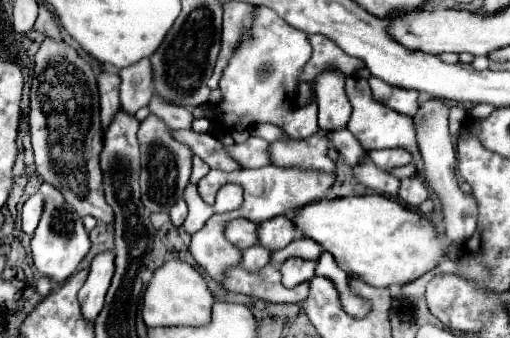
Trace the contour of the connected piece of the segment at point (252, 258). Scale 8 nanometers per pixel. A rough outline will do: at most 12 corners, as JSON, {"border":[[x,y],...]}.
{"border":[[264,247],[242,251],[242,267],[258,273],[270,263],[270,251]]}

